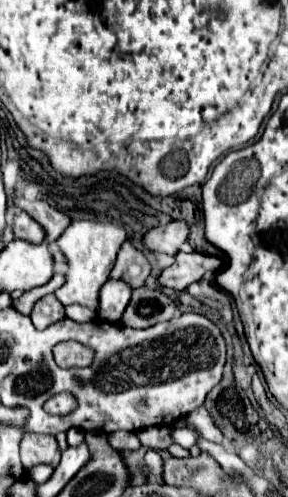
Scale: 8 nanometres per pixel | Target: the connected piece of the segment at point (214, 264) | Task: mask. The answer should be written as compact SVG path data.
M177 251L175 263L161 271L157 277L157 283L167 289L183 291L189 287L189 283L195 283L203 277L211 277L221 267L221 261L213 255L203 253L183 253Z

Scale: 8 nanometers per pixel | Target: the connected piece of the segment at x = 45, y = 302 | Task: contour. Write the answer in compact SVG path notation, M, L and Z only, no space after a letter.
M47 295L43 299L39 299L35 303L35 309L33 309L33 325L37 329L45 329L49 325L53 325L55 321L59 321L61 317L65 317L65 307L61 303L57 303L55 295Z

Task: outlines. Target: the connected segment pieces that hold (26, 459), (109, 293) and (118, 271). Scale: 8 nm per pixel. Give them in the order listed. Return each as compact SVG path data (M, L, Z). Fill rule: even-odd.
M25 433L21 437L21 463L23 463L25 471L29 471L31 467L35 467L39 463L49 463L49 465L57 467L59 457L61 457L61 453L59 453L55 437L37 435L37 433Z
M107 281L99 295L99 317L103 321L115 323L121 319L127 303L131 299L131 287L123 281Z
M129 241L121 245L121 251L117 255L117 263L111 271L111 279L125 279L133 289L141 287L151 273L149 261L141 251L137 251Z

